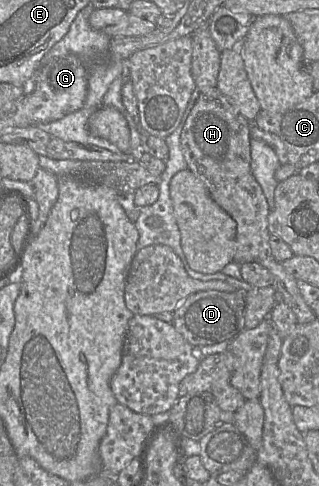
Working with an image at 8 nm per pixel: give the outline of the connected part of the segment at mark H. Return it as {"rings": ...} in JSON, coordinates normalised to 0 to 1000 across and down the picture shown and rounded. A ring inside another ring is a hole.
{"rings":[[[677,179],[627,183],[624,198],[577,253],[564,298],[589,348],[643,381],[661,407],[740,457],[740,514],[730,537],[749,543],[850,527],[843,506],[843,424],[784,348],[784,257],[752,228]]]}

